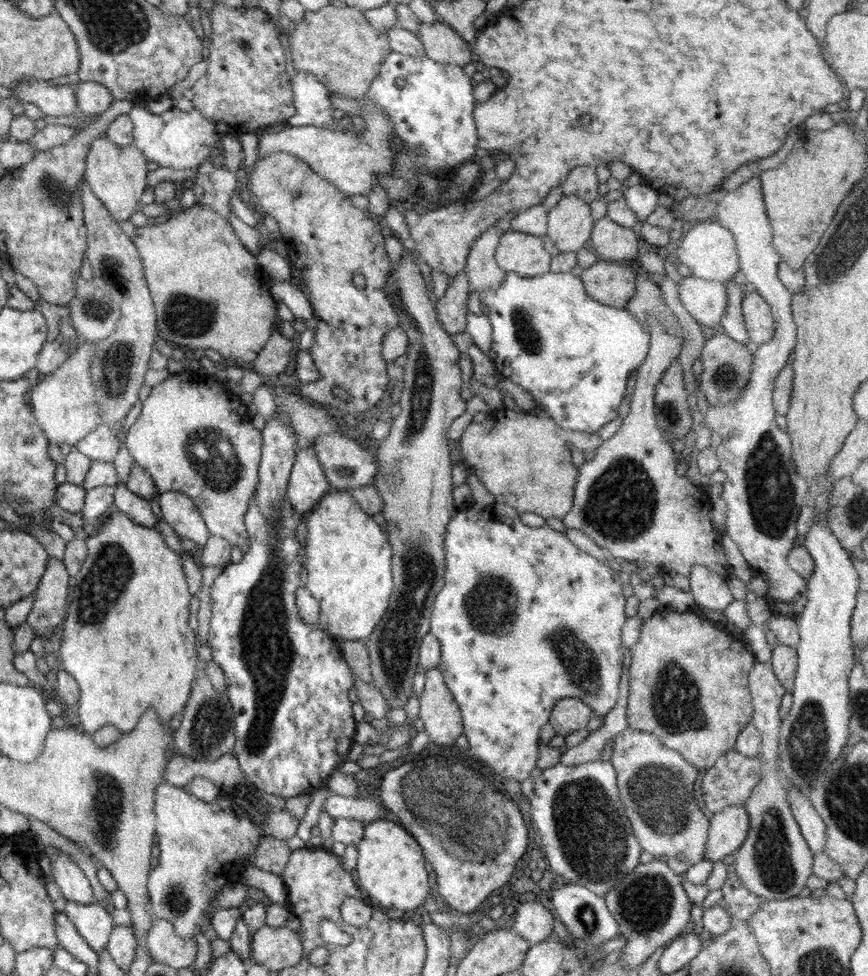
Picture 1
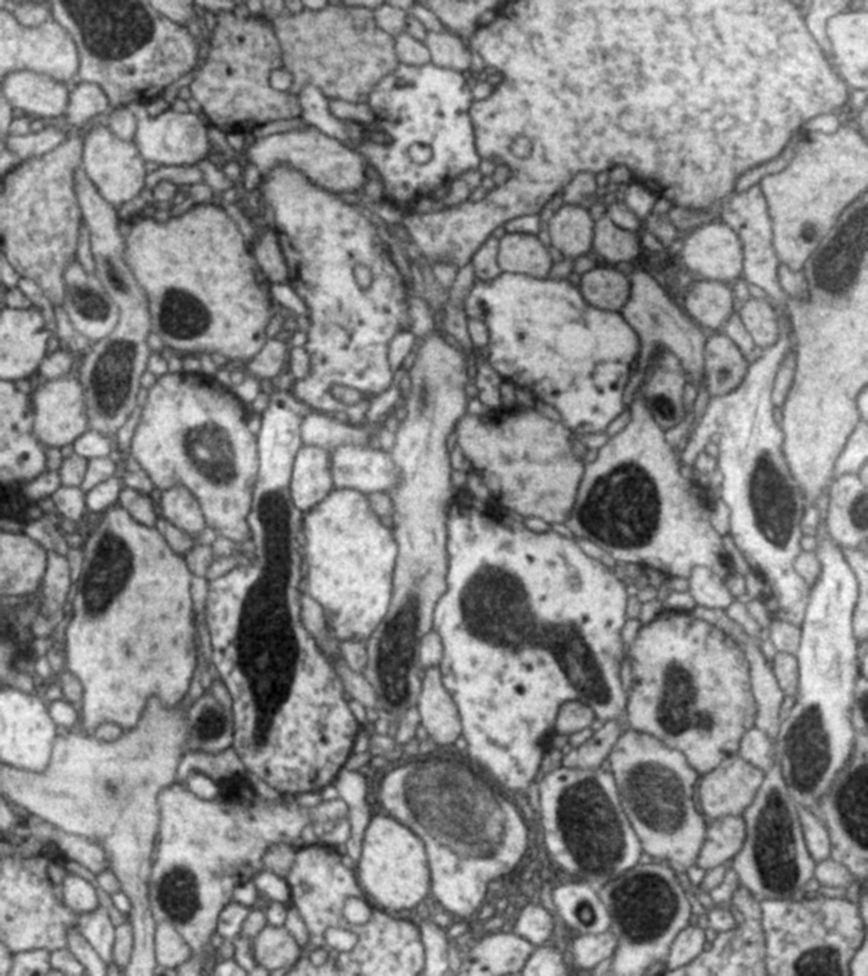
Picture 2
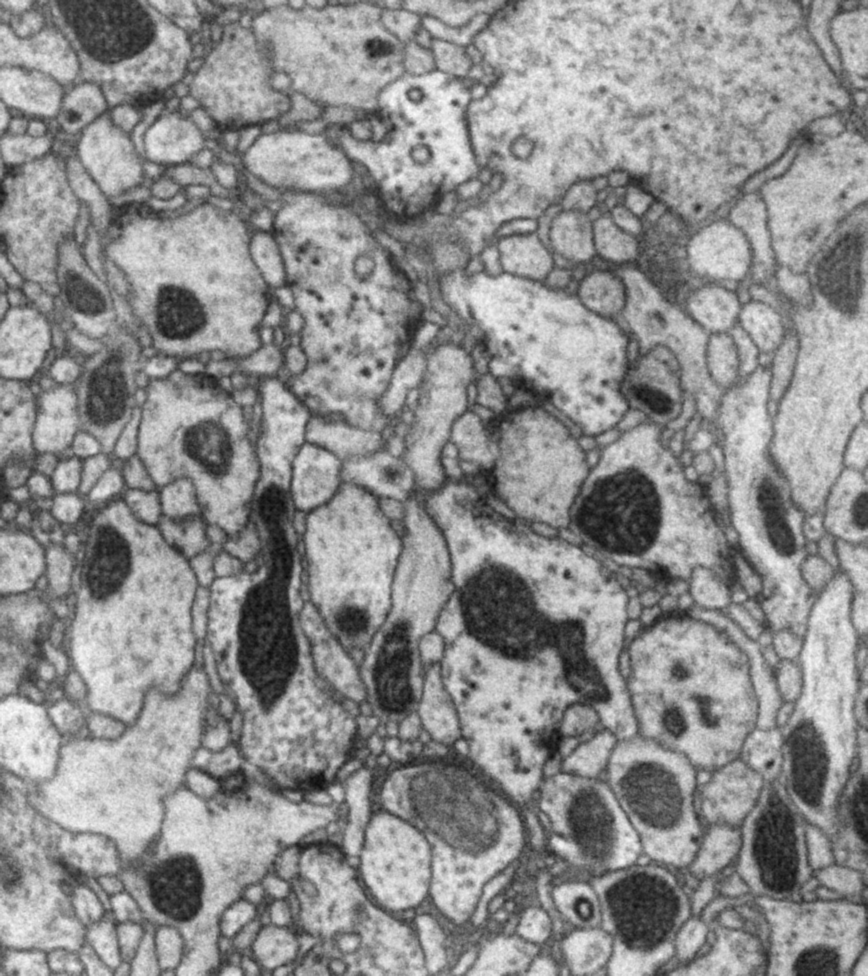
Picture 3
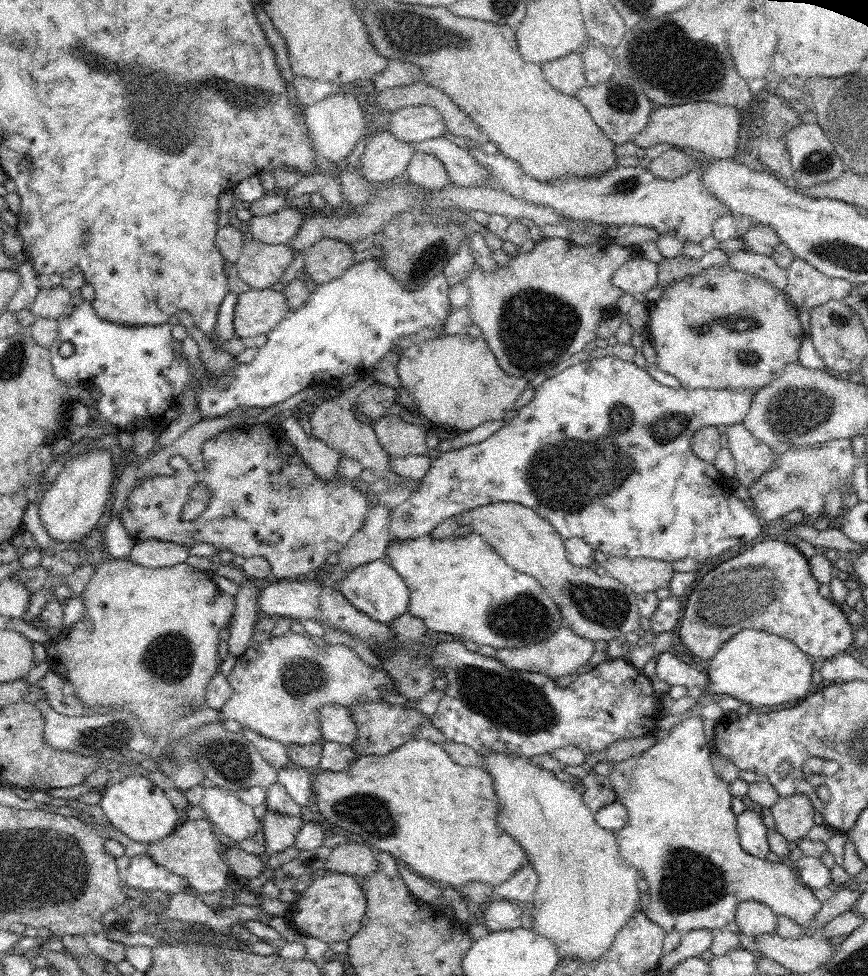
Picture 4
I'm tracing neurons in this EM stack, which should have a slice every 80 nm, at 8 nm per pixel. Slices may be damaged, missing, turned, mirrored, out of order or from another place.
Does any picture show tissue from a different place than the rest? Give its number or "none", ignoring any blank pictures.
none

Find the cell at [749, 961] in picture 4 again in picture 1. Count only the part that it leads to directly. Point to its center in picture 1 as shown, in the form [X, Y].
[94, 923]

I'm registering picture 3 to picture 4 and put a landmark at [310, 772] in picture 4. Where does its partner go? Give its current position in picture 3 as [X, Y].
[124, 486]

